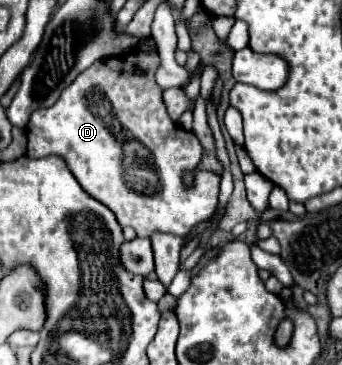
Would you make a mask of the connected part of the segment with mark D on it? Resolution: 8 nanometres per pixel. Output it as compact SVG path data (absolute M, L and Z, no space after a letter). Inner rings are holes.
M136 50L135 52L129 52L129 54L123 56L110 56L102 58L102 60L98 60L98 62L94 62L90 68L86 68L62 94L60 94L60 98L58 98L58 102L54 104L54 106L50 106L50 108L46 108L46 110L36 110L34 114L32 114L32 118L30 118L30 122L28 122L28 128L26 128L26 136L28 136L28 156L30 158L42 158L42 156L48 156L48 154L58 154L58 156L62 156L64 160L66 160L66 164L68 164L68 168L70 168L70 172L76 176L76 180L80 182L80 186L92 196L92 198L96 198L98 202L102 202L104 206L108 206L116 216L118 216L118 222L120 222L120 226L130 226L130 228L134 228L136 230L136 234L138 236L152 236L152 232L154 230L160 230L160 232L168 232L168 234L176 234L176 236L184 236L184 234L188 234L198 222L202 222L202 220L206 220L206 218L210 218L212 214L214 214L214 210L216 210L216 206L218 206L218 192L220 192L220 174L216 174L216 172L210 172L210 170L198 170L196 172L196 182L194 182L194 188L184 188L184 184L182 184L182 174L186 172L186 170L196 170L196 166L200 164L200 160L202 160L202 156L204 156L204 148L202 148L202 144L200 144L200 140L196 138L196 134L194 132L188 132L188 130L184 130L184 128L180 128L178 124L174 124L172 120L170 120L170 116L168 116L168 112L166 112L166 104L164 104L164 100L162 100L162 88L156 84L156 80L154 80L154 74L156 74L156 70L158 70L158 66L160 66L160 58L158 58L158 52L142 52L142 50Z

